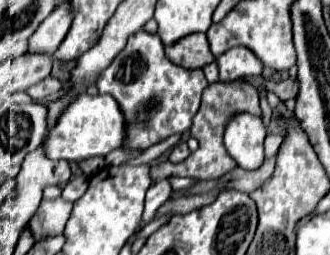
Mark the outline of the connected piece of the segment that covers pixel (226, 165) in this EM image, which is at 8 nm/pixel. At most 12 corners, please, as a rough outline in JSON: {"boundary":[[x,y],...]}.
{"boundary":[[246,79],[210,83],[190,133],[198,151],[171,176],[216,179],[237,163],[224,149],[228,115],[260,115]]}

